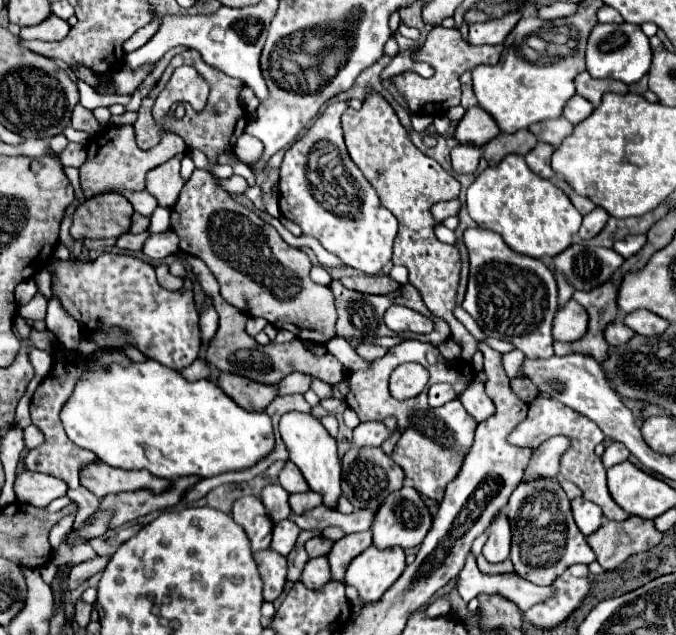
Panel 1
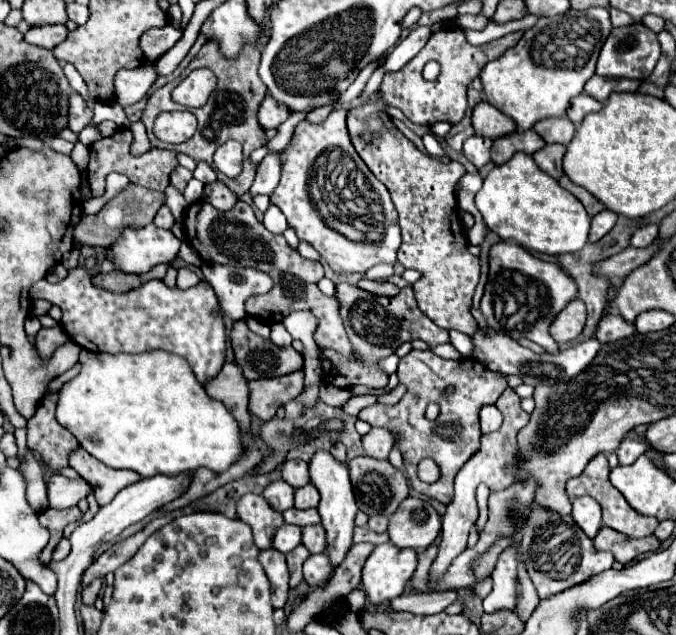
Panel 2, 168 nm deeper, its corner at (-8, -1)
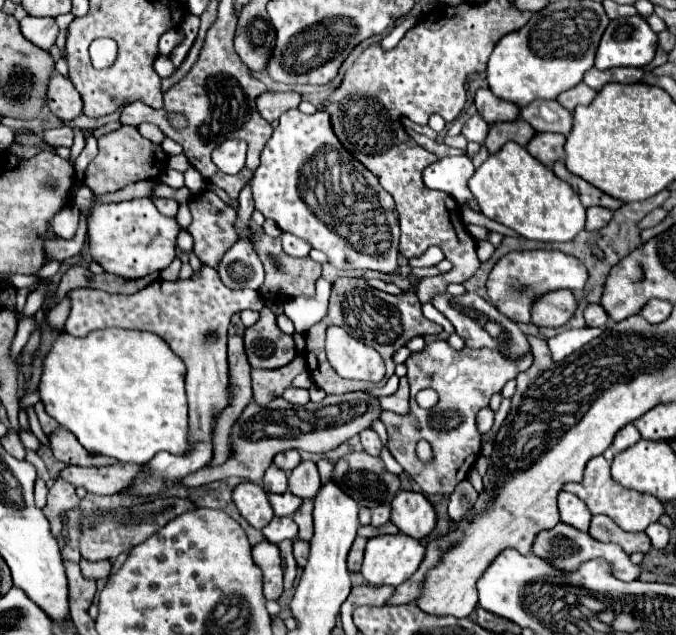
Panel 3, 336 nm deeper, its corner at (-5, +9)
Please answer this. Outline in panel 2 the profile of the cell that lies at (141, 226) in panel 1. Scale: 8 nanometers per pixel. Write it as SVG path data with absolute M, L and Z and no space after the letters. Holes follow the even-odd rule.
M162 207L162 209L156 213L156 217L154 217L154 225L156 225L156 227L162 227L162 229L172 229L172 225L174 225L174 217L172 217L172 213L170 213L168 207Z

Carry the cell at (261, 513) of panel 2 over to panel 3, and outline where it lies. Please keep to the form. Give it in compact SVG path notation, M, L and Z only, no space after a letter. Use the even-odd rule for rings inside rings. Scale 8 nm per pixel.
M243 481L233 489L233 503L241 517L245 517L255 529L263 529L275 515L263 487L251 481Z

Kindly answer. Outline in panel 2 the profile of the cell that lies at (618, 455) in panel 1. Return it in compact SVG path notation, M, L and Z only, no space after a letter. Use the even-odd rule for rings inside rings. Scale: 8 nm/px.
M624 439L622 443L620 443L620 447L618 447L618 451L616 451L616 455L618 455L618 459L620 459L620 465L632 465L642 453L646 453L648 451L648 447L646 447L646 443L644 441L640 441L640 439Z

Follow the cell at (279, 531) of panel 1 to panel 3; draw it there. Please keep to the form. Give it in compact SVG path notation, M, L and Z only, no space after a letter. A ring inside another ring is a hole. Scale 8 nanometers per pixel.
M273 517L273 521L263 529L263 535L271 543L281 543L285 539L297 537L297 525L291 517Z

